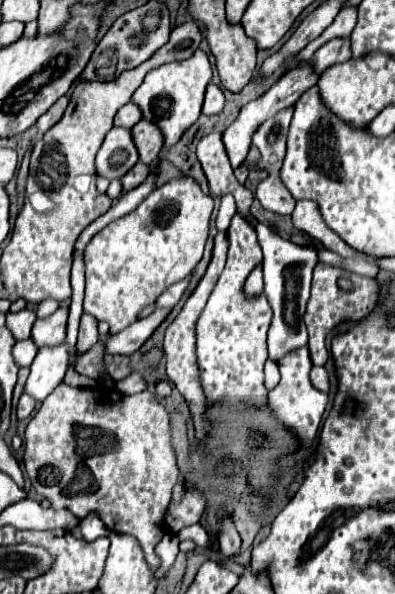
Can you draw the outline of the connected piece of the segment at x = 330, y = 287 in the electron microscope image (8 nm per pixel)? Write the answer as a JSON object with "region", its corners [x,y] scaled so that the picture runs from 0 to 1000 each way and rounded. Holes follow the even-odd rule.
{"region":[[[808,441],[792,455],[792,481],[787,481],[787,502],[777,512],[777,525],[772,525],[772,545],[777,545],[777,559],[782,559],[782,593],[787,593],[787,609],[792,616],[818,616],[833,604],[833,589],[825,584],[825,566],[851,549],[868,542],[904,542],[914,535],[924,535],[959,505],[959,478],[949,468],[924,468],[894,458],[878,458],[858,448],[833,448]],[[863,465],[889,468],[894,487],[886,492],[853,488],[853,471]]]}

